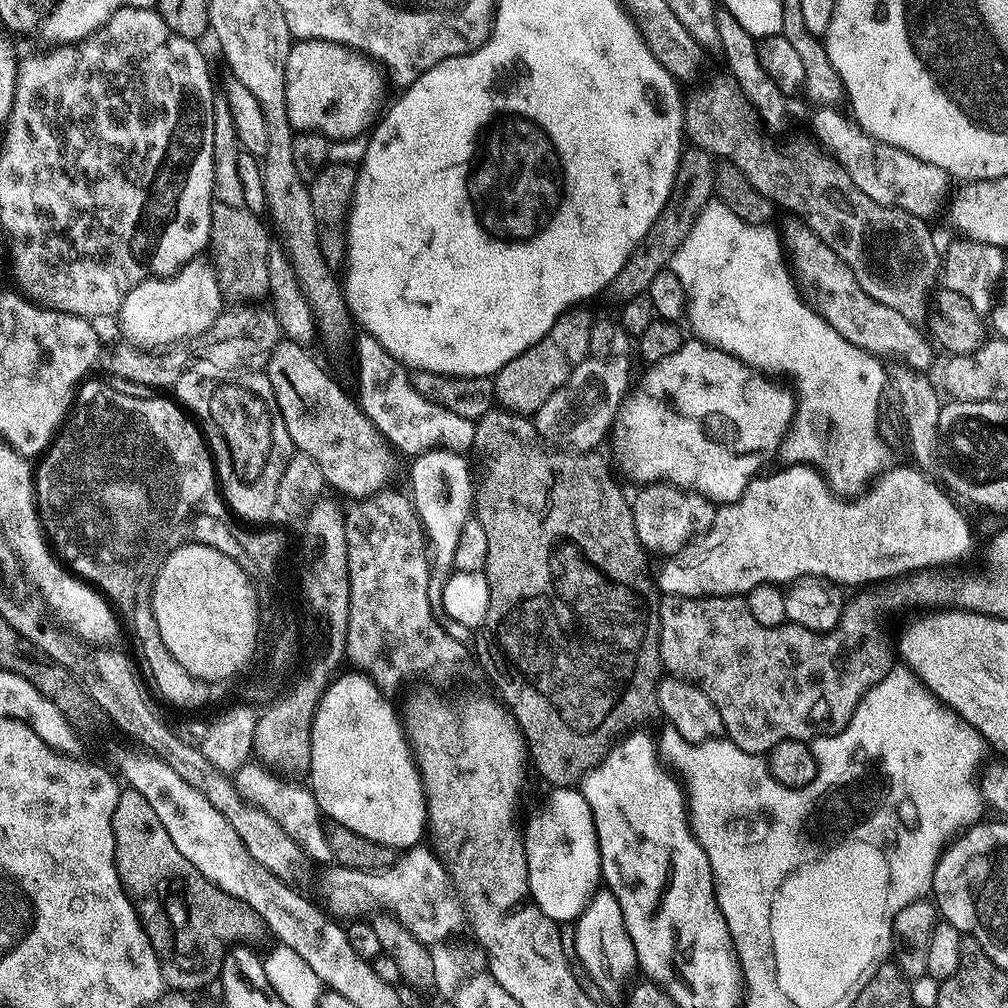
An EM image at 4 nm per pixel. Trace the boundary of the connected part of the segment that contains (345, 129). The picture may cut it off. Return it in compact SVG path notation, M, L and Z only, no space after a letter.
M302 40L293 43L290 54L286 54L286 62L284 63L284 98L286 104L286 114L288 115L288 125L297 133L302 132L318 132L321 136L327 136L329 141L334 140L351 140L353 136L361 135L369 127L370 120L375 121L380 108L380 78L376 74L375 67L367 68L347 47L338 44L328 44L325 40Z

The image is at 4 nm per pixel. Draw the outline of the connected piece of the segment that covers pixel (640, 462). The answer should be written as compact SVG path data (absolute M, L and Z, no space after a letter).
M695 338L684 342L678 350L675 350L669 357L662 358L657 364L651 365L647 371L649 372L641 380L639 377L635 381L634 387L624 397L618 417L619 423L621 425L624 423L624 436L628 439L628 452L632 455L633 474L640 479L640 482L667 482L676 484L679 488L687 488L689 492L702 494L717 506L733 504L746 490L749 480L761 475L769 467L767 464L772 459L774 461L777 459L780 444L788 436L796 419L798 400L793 389L791 387L783 388L776 381L779 379L769 378L760 369L752 368L751 365L738 359L737 356L732 356L729 352L723 352L717 348L709 348L707 344L703 344L702 341Z

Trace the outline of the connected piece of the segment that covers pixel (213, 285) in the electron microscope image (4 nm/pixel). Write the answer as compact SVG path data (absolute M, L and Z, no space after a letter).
M197 258L172 276L144 280L126 294L118 313L118 332L127 343L153 349L202 334L226 307L220 277L207 259Z

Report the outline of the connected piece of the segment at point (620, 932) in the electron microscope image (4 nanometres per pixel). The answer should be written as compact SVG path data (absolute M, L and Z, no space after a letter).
M597 890L580 916L575 919L574 956L601 986L618 983L631 968L637 967L634 942L630 942L630 934L624 925L622 906L618 906L618 898L614 898L612 892Z

